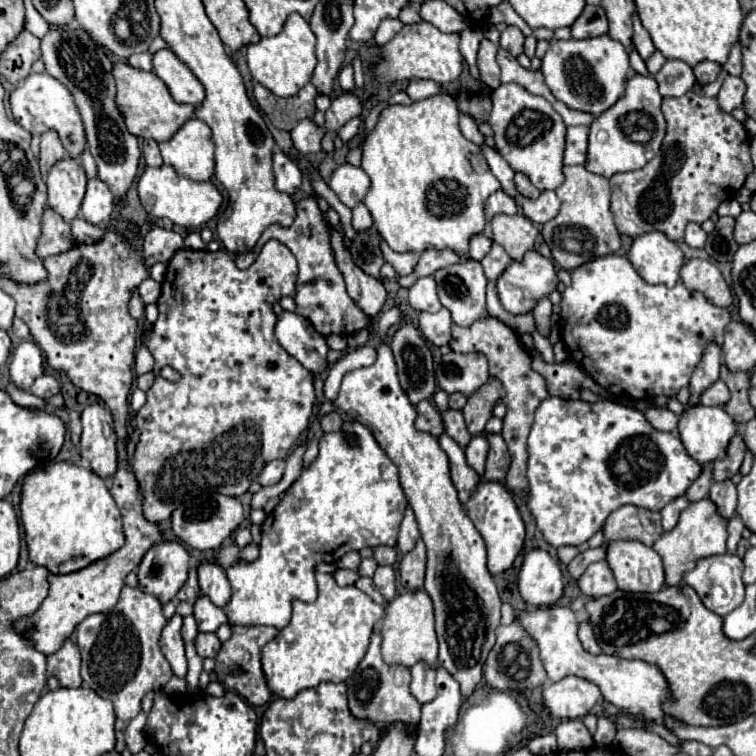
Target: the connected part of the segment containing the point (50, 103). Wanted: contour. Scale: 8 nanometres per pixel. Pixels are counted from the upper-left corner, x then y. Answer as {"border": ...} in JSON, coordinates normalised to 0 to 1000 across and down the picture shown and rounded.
{"border":[[[56,95],[56,98],[40,98],[37,103],[32,103],[19,122],[13,124],[13,143],[19,151],[19,159],[37,172],[45,180],[53,180],[56,175],[61,175],[63,169],[71,169],[79,180],[82,193],[98,206],[103,209],[111,196],[114,196],[114,180],[111,180],[111,167],[103,151],[103,143],[95,132],[95,124],[87,119],[87,114],[82,114],[82,108],[77,108],[71,101]]]}

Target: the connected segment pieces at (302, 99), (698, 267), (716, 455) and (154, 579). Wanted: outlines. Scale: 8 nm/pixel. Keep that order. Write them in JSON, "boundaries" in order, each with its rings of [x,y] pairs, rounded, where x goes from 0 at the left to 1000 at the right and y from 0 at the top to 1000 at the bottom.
{"boundaries":[[[[410,108],[392,127],[384,127],[384,130],[362,127],[347,111],[336,114],[336,130],[339,130],[341,140],[347,143],[347,148],[360,159],[360,164],[365,169],[381,172],[381,175],[397,159],[413,156],[413,151],[418,148],[415,127],[418,127],[418,119],[415,119],[415,111],[410,111]]],[[[926,341],[907,344],[907,349],[899,357],[899,368],[907,381],[929,386],[942,402],[947,405],[968,402],[968,386],[958,373],[952,357],[939,344]]],[[[958,537],[907,540],[897,566],[905,593],[929,616],[960,606],[960,590],[976,571],[974,558]]],[[[238,717],[204,720],[183,751],[185,780],[204,786],[214,799],[228,794],[249,765],[251,733]]]]}

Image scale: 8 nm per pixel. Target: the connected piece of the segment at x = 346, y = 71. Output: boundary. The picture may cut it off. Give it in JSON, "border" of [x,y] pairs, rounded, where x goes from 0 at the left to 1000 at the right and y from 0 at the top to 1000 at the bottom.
{"border":[[[466,85],[455,87],[447,98],[447,108],[452,114],[452,119],[468,119],[468,95],[466,95]]]}

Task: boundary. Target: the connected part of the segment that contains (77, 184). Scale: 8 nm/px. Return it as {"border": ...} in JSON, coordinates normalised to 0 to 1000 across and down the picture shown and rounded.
{"border":[[[98,209],[74,214],[63,228],[63,272],[71,275],[87,294],[93,294],[106,280],[114,254],[114,238],[116,235],[108,217]]]}

